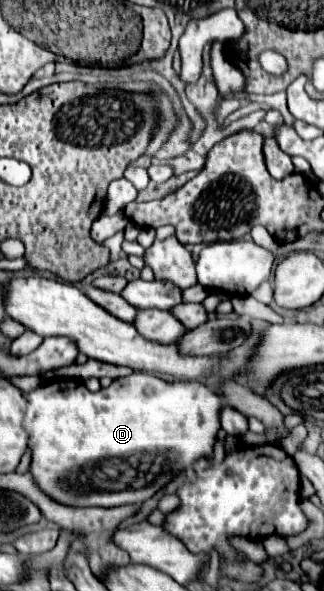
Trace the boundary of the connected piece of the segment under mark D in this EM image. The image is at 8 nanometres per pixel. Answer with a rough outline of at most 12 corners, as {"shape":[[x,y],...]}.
{"shape":[[132,372],[28,392],[30,472],[140,504],[212,456],[222,402]]}

